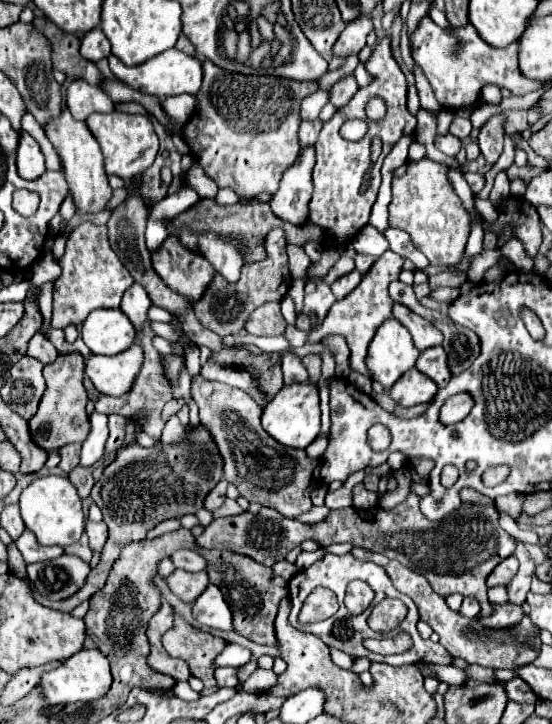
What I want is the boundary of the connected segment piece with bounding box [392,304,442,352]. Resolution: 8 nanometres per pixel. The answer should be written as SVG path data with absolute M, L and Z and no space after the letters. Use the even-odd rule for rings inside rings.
M394 304L392 314L398 322L406 324L406 328L410 330L414 344L420 352L424 352L426 348L442 344L442 332L436 326L432 326L432 322L428 322L426 318L414 314L410 308L406 308L402 304Z

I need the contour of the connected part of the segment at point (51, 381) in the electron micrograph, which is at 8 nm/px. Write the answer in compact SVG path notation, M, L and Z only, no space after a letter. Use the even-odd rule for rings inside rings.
M80 354L58 356L54 364L44 366L44 378L48 388L42 396L38 412L28 420L28 430L30 430L32 442L46 452L62 448L70 442L84 442L88 438L88 432L90 432L90 422L86 414L88 398L82 382L82 372L84 372L84 362Z

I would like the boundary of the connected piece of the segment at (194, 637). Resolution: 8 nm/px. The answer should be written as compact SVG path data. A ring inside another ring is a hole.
M176 614L172 630L164 634L162 642L166 650L170 650L170 656L184 660L190 672L200 678L206 688L216 686L214 660L224 650L226 640L194 628L180 614Z

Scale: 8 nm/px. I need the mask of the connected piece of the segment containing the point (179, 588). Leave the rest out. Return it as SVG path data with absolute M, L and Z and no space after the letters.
M176 570L166 578L170 590L184 602L194 602L208 586L206 574L190 574L186 570Z

